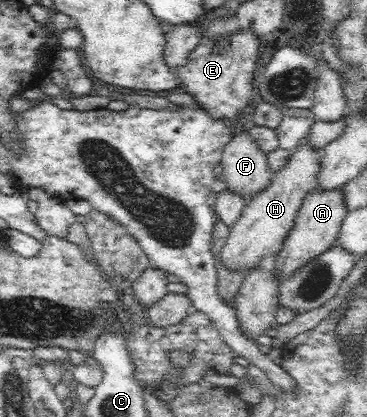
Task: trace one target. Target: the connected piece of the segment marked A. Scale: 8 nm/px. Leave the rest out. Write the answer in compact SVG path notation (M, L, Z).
M315 188L305 196L299 208L295 226L291 229L289 236L285 238L281 251L276 254L273 272L281 278L281 281L335 244L347 212L342 188L330 190Z

